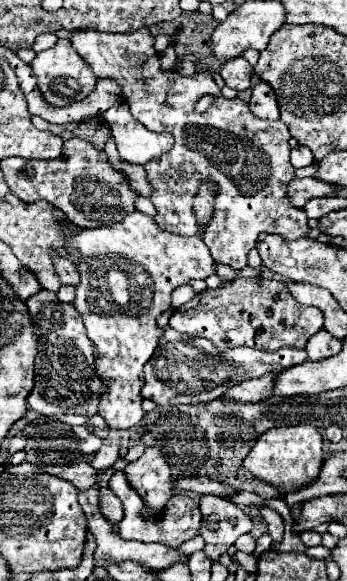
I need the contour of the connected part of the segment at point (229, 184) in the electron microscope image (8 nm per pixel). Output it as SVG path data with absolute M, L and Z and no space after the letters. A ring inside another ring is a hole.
M147 27L139 29L137 33L125 33L125 35L77 29L71 33L69 41L73 49L91 65L93 73L99 79L109 77L121 85L123 97L129 103L135 119L139 119L149 131L169 131L175 137L175 145L171 151L163 153L161 157L155 157L153 161L149 161L149 165L145 165L147 179L153 185L151 201L157 209L157 215L153 217L153 221L163 231L185 235L185 237L199 233L199 225L193 215L193 199L203 179L213 179L217 181L217 187L219 187L215 215L211 223L205 227L205 233L201 237L217 263L227 265L231 269L247 267L247 255L257 245L257 239L261 233L277 233L289 239L305 237L305 233L309 231L307 215L303 209L295 209L289 197L285 195L285 189L293 179L293 165L289 163L291 135L283 121L257 119L249 111L249 105L243 103L239 97L235 99L221 97L219 87L215 85L209 73L195 73L185 77L185 75L179 75L177 71L163 71L159 67L159 55L153 53L155 39L151 37ZM203 95L211 95L213 103L205 113L195 113L195 103Z

